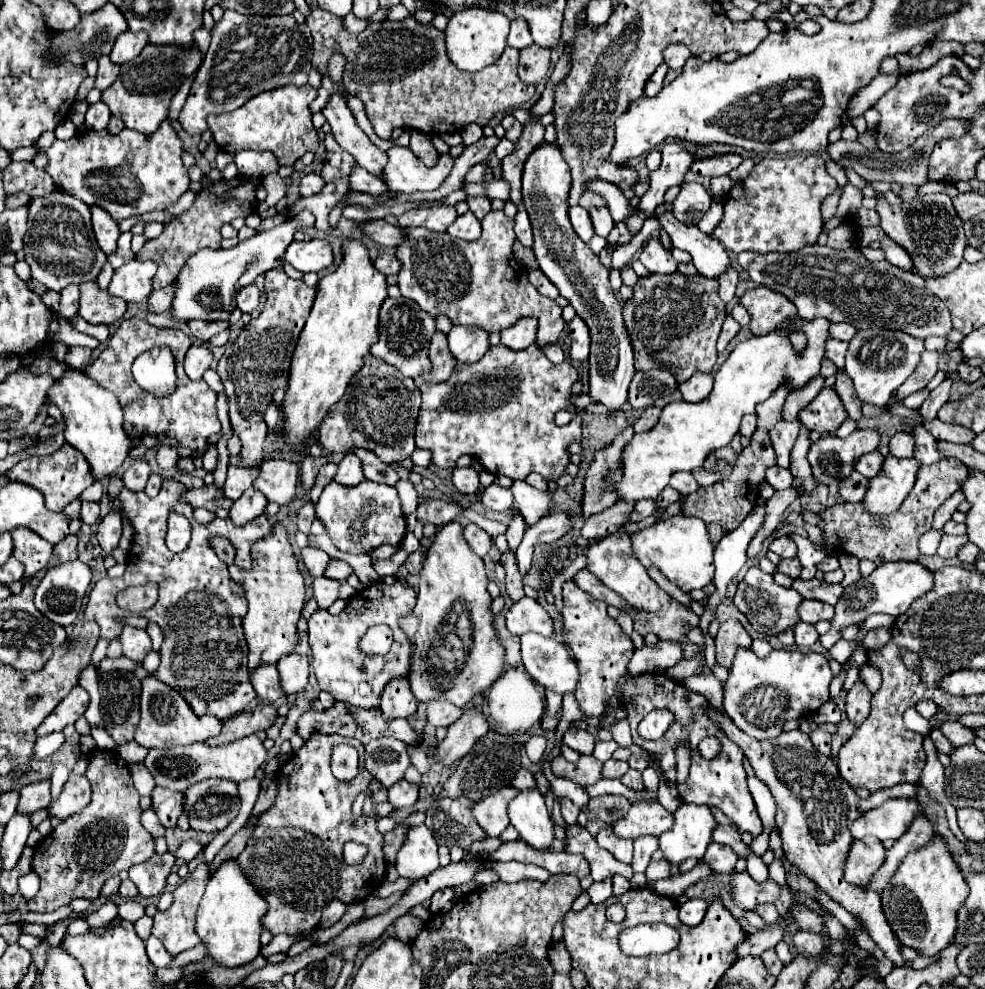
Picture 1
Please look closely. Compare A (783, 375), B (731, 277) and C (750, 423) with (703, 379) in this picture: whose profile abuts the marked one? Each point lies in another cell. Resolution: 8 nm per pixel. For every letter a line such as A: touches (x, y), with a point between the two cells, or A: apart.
A: touches (704, 398)
B: apart
C: apart

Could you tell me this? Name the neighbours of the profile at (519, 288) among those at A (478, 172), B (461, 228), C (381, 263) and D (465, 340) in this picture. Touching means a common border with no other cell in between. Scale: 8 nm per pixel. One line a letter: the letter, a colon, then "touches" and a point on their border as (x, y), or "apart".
A: apart
B: touches (463, 238)
C: touches (401, 263)
D: touches (473, 326)

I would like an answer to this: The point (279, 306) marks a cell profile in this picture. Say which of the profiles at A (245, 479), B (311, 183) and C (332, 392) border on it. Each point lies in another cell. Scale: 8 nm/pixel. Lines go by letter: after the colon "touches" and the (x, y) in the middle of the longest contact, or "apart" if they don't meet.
A: touches (251, 466)
B: apart
C: touches (298, 338)

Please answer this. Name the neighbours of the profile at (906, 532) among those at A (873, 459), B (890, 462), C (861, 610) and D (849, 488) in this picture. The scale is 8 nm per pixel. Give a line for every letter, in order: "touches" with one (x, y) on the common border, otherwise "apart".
A: apart
B: touches (899, 505)
C: touches (897, 560)
D: touches (851, 501)

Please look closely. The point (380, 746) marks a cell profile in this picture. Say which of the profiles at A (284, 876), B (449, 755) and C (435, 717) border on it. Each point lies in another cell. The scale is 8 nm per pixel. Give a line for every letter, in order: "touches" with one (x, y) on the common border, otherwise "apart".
A: touches (365, 765)
B: apart
C: apart

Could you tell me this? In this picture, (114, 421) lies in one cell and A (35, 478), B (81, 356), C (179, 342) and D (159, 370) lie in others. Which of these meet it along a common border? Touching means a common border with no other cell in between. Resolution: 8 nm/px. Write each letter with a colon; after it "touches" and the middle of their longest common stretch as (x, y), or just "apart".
A: touches (83, 456)
B: touches (72, 367)
C: touches (116, 399)
D: apart

